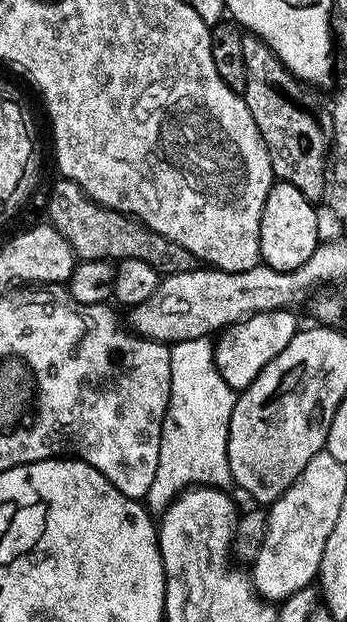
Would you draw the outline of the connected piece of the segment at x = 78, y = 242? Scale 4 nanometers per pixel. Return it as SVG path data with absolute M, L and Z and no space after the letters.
M63 177L57 180L48 195L46 213L49 218L47 217L47 220L67 239L77 260L83 262L140 259L158 271L161 276L196 269L193 265L187 265L182 270L176 267L176 251L184 249L180 244L150 231L141 222L125 214L95 204L76 182Z

